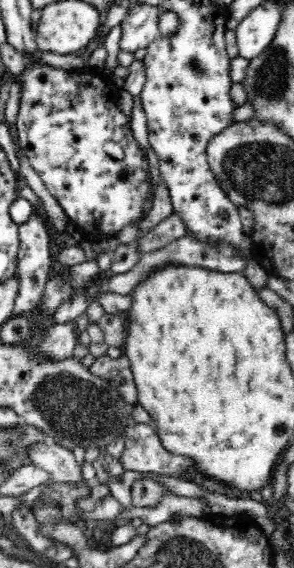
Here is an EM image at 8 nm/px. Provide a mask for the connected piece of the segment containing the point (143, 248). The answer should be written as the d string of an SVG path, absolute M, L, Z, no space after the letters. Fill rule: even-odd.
M177 214L169 216L165 222L161 222L151 234L137 240L137 251L140 256L153 254L157 250L163 250L165 246L176 242L179 238L186 237L186 227Z

